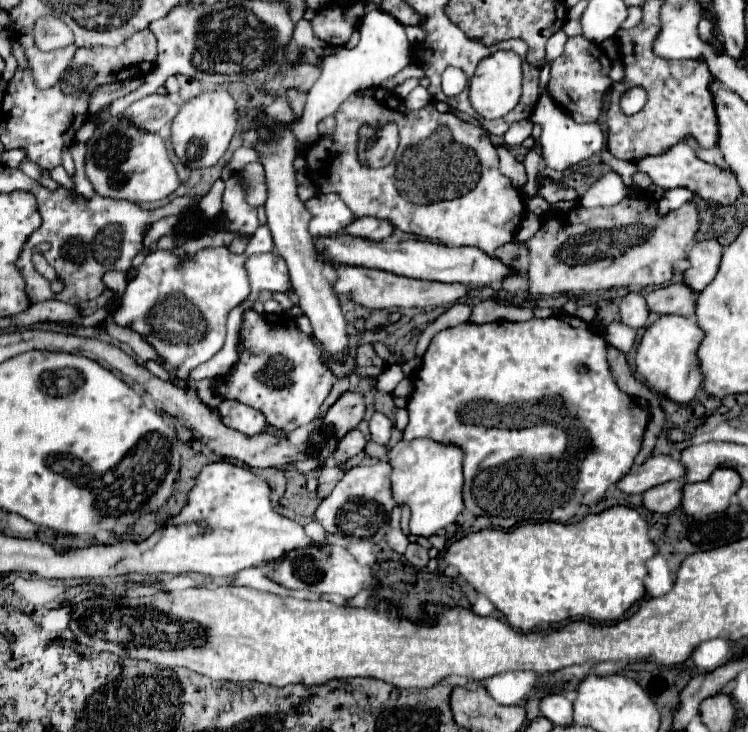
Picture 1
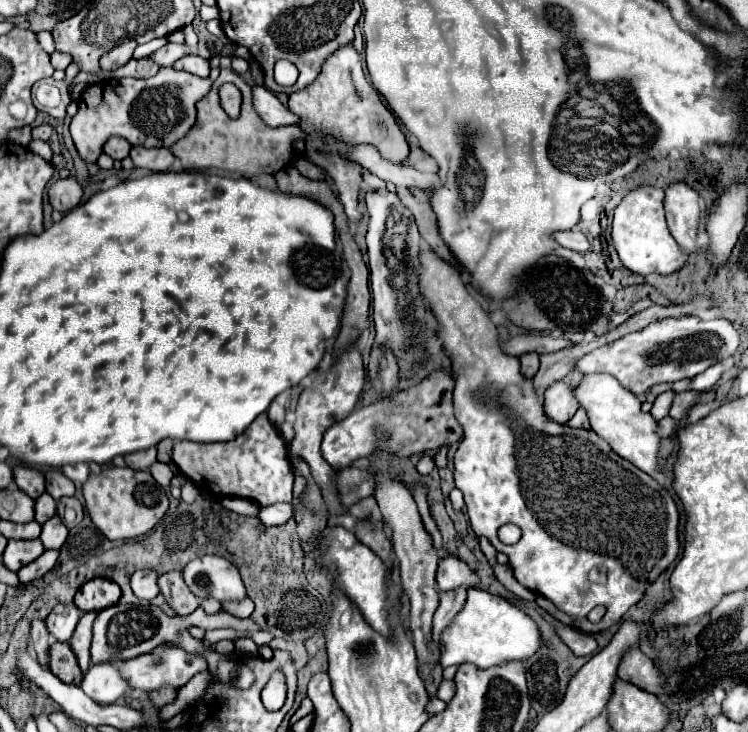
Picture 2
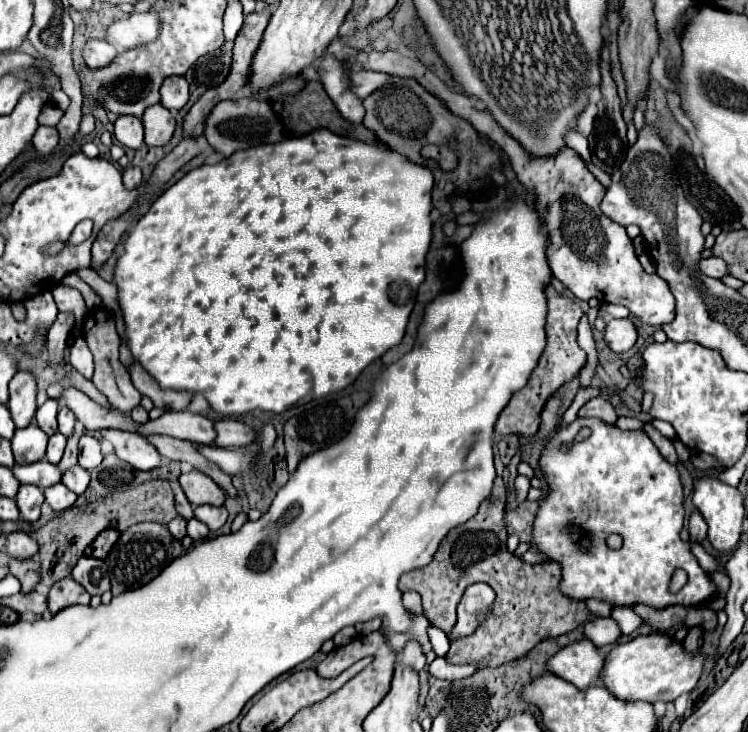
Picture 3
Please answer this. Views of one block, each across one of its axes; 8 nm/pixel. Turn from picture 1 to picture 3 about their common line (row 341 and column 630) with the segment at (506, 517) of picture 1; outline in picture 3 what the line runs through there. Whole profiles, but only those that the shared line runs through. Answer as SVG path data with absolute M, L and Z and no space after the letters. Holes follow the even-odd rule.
M576 418L570 426L558 428L554 432L550 444L542 450L540 468L546 476L550 492L540 502L540 510L534 520L534 542L538 550L544 552L550 560L562 564L562 594L578 600L600 598L608 600L612 606L634 606L638 602L646 602L648 606L658 608L668 604L696 606L714 596L714 584L698 566L696 558L690 552L690 544L684 544L680 540L684 520L684 494L678 470L674 464L662 458L646 432L622 432L616 426L606 426L596 418ZM584 426L590 428L592 434L586 440L576 442L576 434ZM562 444L570 444L568 452L560 450ZM568 526L576 526L592 540L592 548L588 552L580 552L578 544L568 538ZM610 534L620 534L624 538L622 548L612 550L606 546L606 538ZM676 568L684 568L688 572L688 582L680 592L672 594L668 590L668 584Z

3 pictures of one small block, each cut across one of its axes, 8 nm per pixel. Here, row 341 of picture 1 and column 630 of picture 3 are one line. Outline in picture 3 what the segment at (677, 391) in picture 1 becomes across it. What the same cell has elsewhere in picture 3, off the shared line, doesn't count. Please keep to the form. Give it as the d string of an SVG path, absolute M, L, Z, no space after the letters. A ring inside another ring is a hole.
M654 632L614 646L614 650L604 660L602 682L616 698L626 702L674 702L680 694L692 692L696 688L706 660L708 656L702 650L688 652L676 638Z

